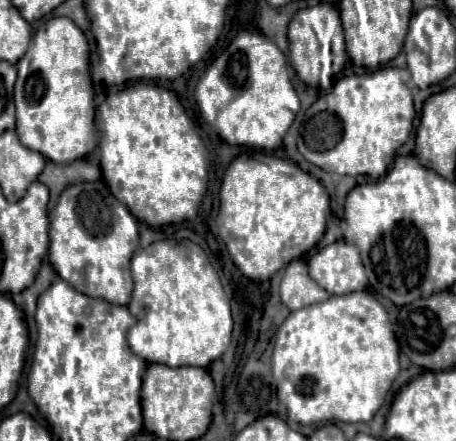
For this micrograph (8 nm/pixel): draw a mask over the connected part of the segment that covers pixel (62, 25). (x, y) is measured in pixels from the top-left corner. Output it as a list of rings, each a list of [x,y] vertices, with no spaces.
[[[69,18],[47,20],[33,36],[27,54],[16,64],[16,133],[23,146],[41,152],[51,162],[67,164],[87,156],[95,142],[95,104],[89,76],[89,46],[85,34]]]

